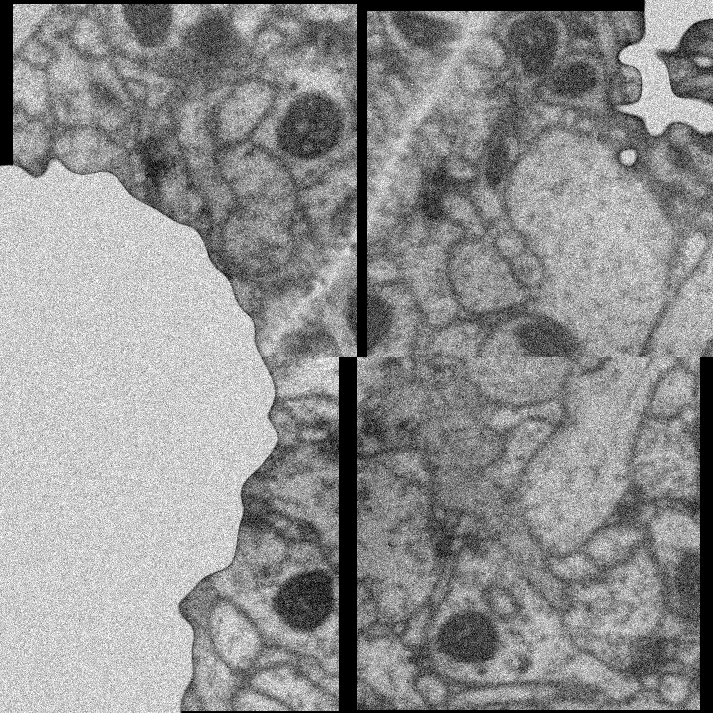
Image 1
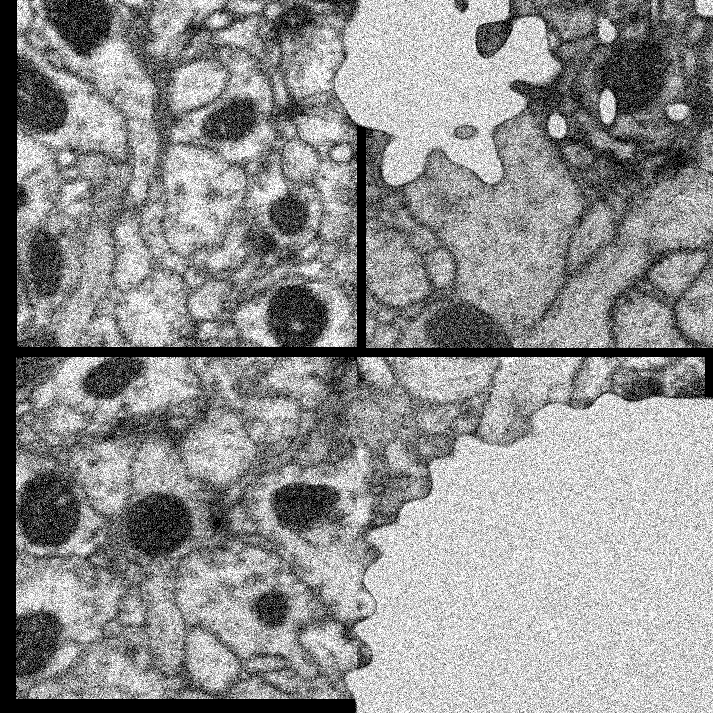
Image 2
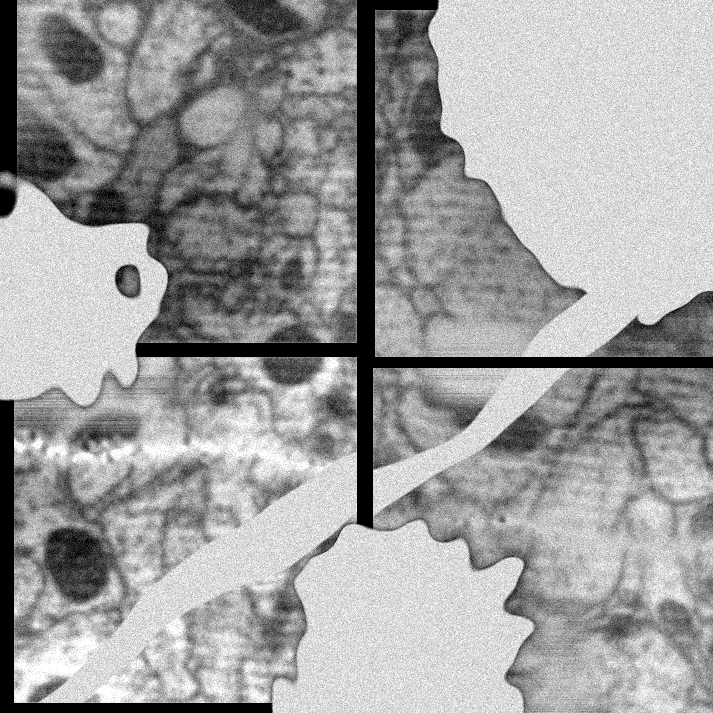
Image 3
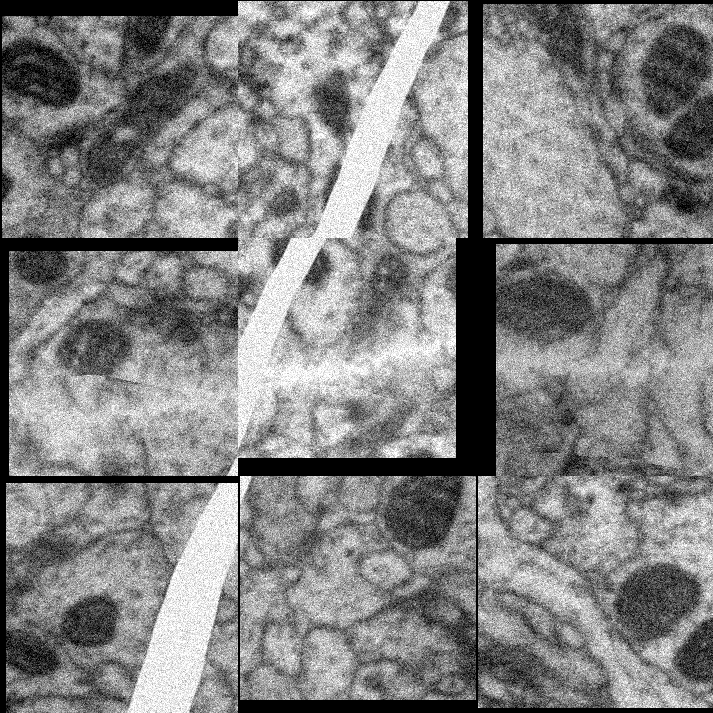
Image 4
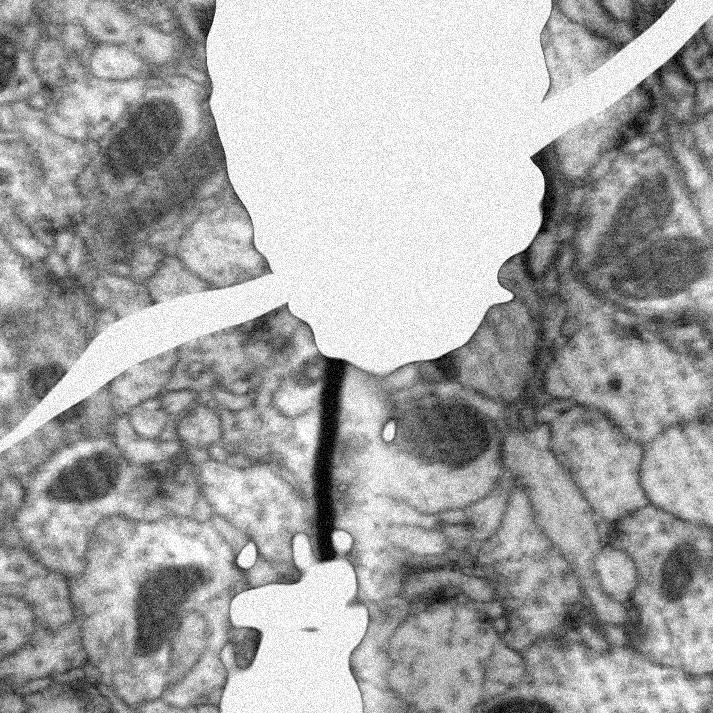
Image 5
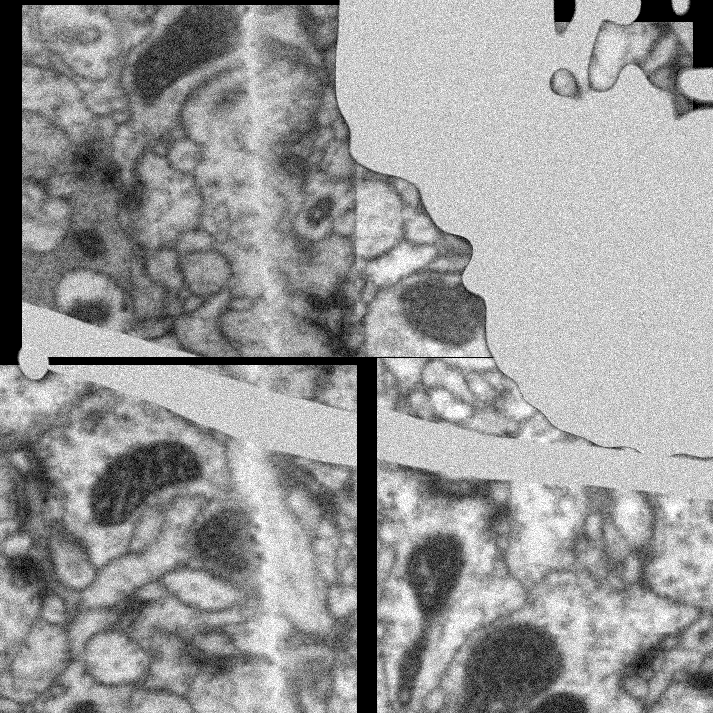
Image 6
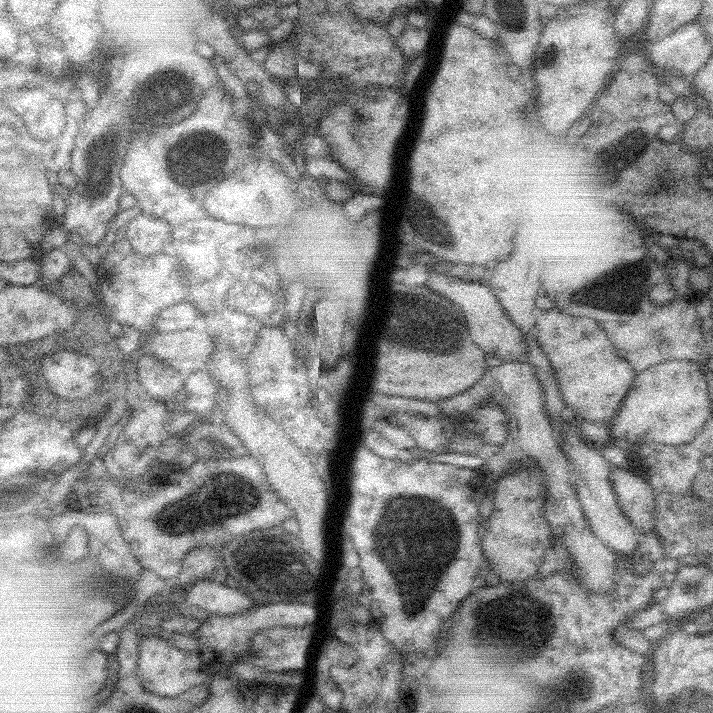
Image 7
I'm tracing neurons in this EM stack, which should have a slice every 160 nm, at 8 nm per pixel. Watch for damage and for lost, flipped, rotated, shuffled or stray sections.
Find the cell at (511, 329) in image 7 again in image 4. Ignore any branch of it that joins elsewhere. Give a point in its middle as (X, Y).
(679, 406)

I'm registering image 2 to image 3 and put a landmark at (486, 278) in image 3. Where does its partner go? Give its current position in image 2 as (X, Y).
(485, 226)

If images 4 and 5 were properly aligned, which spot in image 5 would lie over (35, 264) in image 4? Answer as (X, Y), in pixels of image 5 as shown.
(42, 368)

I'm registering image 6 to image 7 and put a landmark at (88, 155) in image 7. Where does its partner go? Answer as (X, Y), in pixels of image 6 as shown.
(126, 88)

